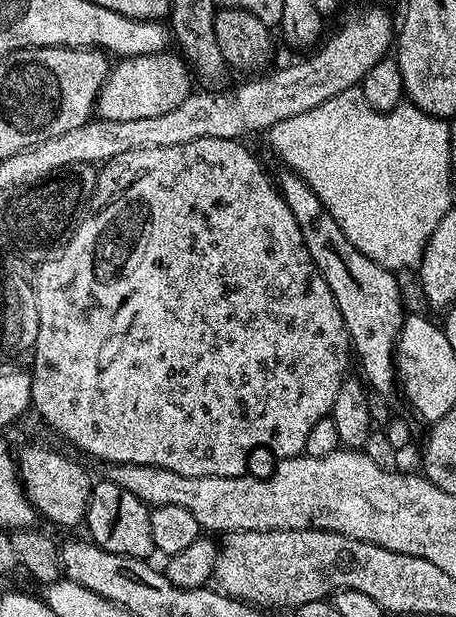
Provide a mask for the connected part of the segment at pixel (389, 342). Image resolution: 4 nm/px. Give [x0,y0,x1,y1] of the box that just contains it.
[277,169,405,397]

